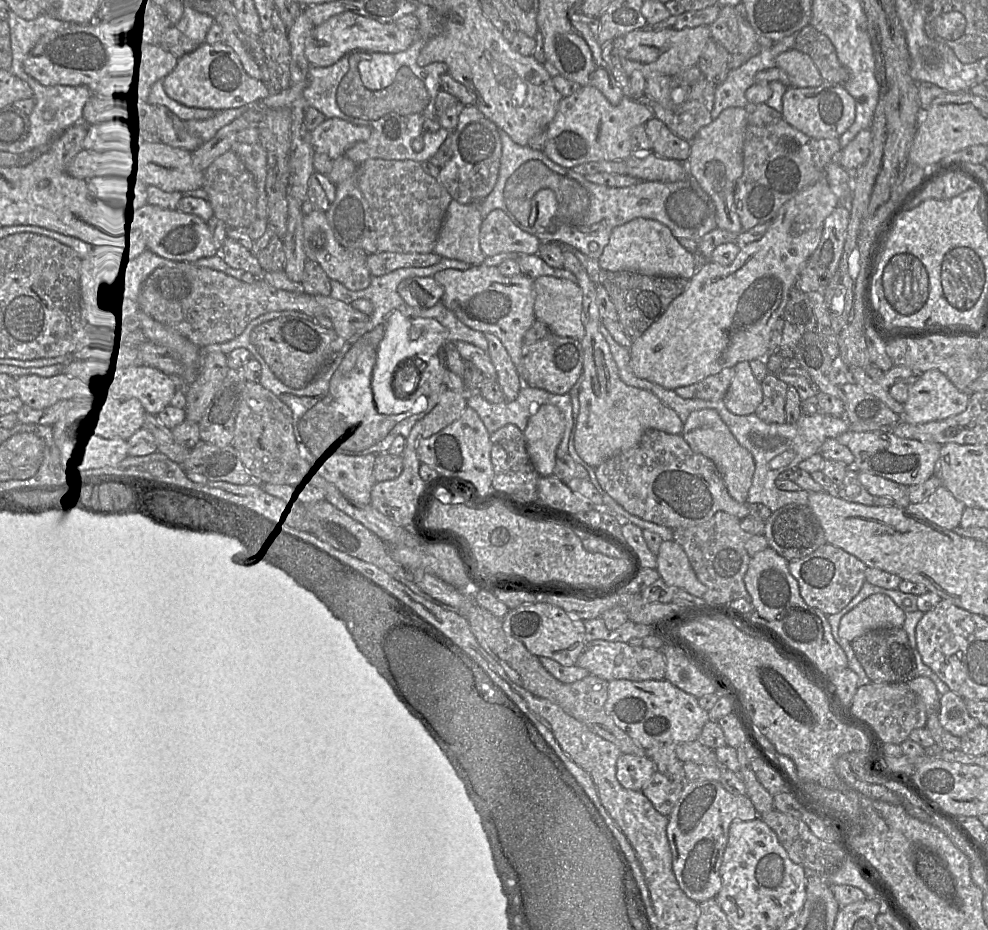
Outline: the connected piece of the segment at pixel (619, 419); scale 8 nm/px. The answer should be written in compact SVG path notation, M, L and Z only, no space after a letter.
M568 250L562 252L563 268L573 273L582 292L582 322L585 335L580 341L583 349L583 381L579 391L579 414L575 425L574 446L580 458L589 466L597 468L609 458L634 447L648 430L659 430L668 434L681 434L683 423L677 413L647 390L626 385L619 376L617 365L609 345L599 331L601 321L596 303L596 284L591 281L585 268Z

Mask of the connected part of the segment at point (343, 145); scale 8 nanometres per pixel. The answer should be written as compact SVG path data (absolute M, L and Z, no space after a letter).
M326 118L311 132L311 143L316 153L327 154L335 160L358 142L366 141L370 130L338 118Z

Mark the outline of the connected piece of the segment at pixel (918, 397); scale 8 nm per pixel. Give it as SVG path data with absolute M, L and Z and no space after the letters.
M928 370L910 385L901 421L924 424L955 416L966 410L969 395L959 391L939 370Z

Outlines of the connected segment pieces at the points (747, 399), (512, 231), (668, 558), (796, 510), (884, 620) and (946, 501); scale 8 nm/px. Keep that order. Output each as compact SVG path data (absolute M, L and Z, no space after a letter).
M747 361L735 366L735 375L722 401L735 415L753 414L763 399L761 383L754 377Z
M496 209L482 220L479 244L484 255L492 257L500 253L537 255L541 242L518 228L502 210Z
M674 540L661 543L656 570L668 586L683 589L700 598L706 593L706 586L696 577L685 551Z
M789 504L772 512L763 535L769 547L788 562L810 555L826 544L824 531L807 505Z
M872 594L841 618L838 635L852 642L873 629L903 627L904 620L905 613L889 596Z
M940 485L925 501L910 503L906 509L919 519L946 530L954 530L960 525L965 508L963 503L956 500L944 486Z

